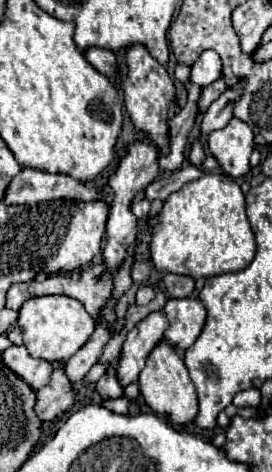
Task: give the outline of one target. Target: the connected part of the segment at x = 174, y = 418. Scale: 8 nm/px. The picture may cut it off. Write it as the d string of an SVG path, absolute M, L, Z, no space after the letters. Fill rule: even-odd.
M161 341L149 355L145 369L139 375L139 387L141 387L141 397L145 399L145 403L157 413L163 415L165 419L169 419L173 425L187 425L193 423L199 411L199 403L197 403L197 393L195 393L195 385L187 373L187 367L183 363L183 359L175 353L175 349Z

